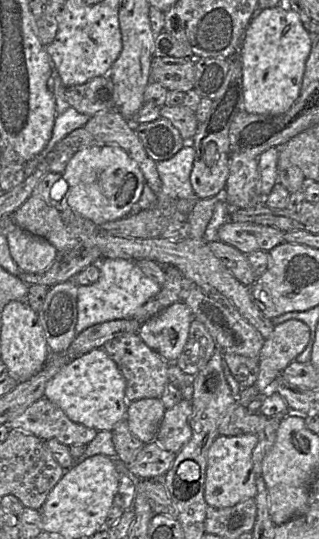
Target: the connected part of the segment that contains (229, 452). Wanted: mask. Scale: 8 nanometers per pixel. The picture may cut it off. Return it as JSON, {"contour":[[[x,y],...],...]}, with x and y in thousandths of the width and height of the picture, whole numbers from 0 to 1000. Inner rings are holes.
{"contour":[[[806,805],[683,809],[652,837],[639,926],[674,942],[727,941],[790,926],[806,915],[790,842],[809,822]]]}

